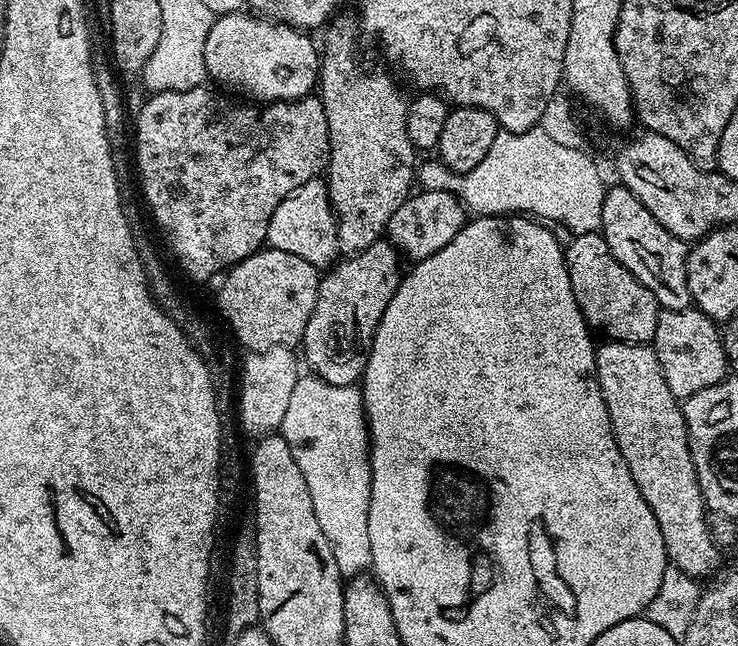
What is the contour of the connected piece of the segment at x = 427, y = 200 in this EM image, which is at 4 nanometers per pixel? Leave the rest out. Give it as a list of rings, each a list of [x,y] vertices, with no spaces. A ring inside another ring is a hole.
[[[420,190],[409,195],[408,199],[394,210],[394,218],[388,223],[387,239],[395,246],[396,251],[409,256],[409,261],[425,260],[430,254],[438,254],[446,242],[454,239],[468,223],[470,216],[455,192],[443,192],[442,190]]]

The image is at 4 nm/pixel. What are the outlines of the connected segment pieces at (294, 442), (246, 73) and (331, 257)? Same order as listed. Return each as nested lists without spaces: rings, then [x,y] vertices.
[[[311,374],[297,375],[290,402],[286,405],[286,418],[282,418],[278,432],[286,438],[286,446],[290,446],[290,454],[294,454],[298,470],[302,470],[302,478],[306,478],[306,486],[310,486],[310,499],[314,502],[318,526],[322,526],[322,534],[326,534],[330,550],[334,550],[334,562],[338,562],[341,577],[355,578],[367,573],[372,566],[368,529],[372,461],[363,391],[350,384],[334,386]]]
[[[244,10],[217,15],[210,34],[206,34],[208,80],[217,80],[222,87],[233,88],[252,102],[301,100],[320,79],[320,52],[308,36],[307,31]]]
[[[320,178],[304,183],[278,204],[267,227],[269,247],[297,254],[316,268],[326,270],[337,261],[340,243],[337,236],[336,213],[329,200],[327,183]]]

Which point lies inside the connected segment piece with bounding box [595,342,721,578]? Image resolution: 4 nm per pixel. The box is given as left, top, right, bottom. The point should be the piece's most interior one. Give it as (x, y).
(648, 423)

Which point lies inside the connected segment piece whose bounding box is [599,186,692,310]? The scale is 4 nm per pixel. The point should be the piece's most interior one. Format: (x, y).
(659, 260)

